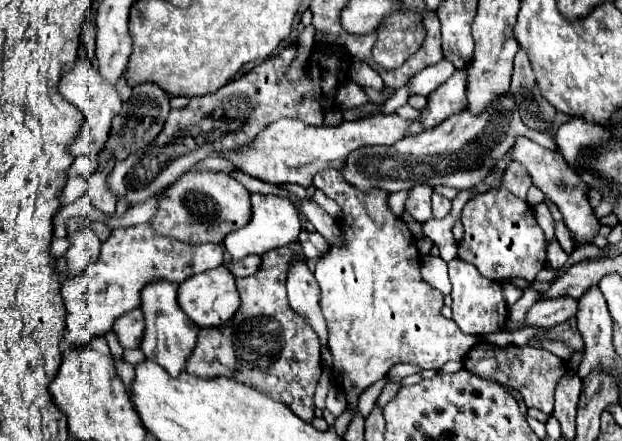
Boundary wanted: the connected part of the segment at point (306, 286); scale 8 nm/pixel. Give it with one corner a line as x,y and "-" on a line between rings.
301,258
291,260
291,270
287,274
287,294
291,308
305,316
313,330
319,334
321,346
327,344
327,326
319,308
319,286

